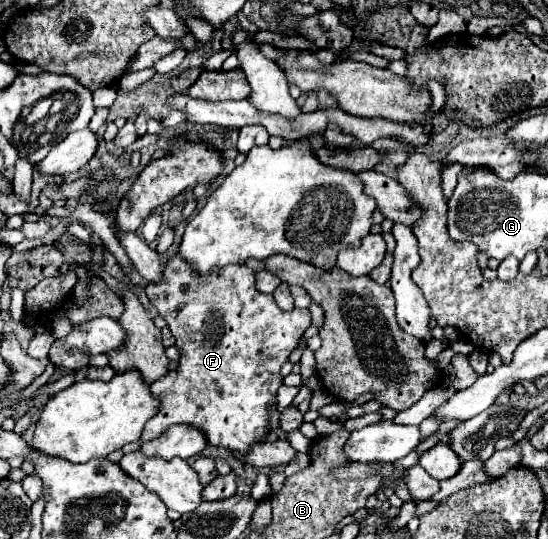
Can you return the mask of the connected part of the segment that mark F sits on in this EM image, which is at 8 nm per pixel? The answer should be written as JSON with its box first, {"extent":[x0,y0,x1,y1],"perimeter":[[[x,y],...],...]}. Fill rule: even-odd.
{"extent":[142,254,310,452],"perimeter":[[[178,254],[168,258],[162,282],[148,284],[146,294],[158,314],[168,322],[168,328],[176,338],[180,360],[176,372],[150,384],[150,390],[162,402],[162,408],[146,422],[142,440],[148,442],[158,438],[172,424],[192,424],[206,434],[208,444],[228,448],[230,452],[246,452],[252,444],[262,442],[270,432],[268,404],[276,398],[276,390],[282,386],[280,368],[300,342],[302,334],[310,328],[310,310],[294,308],[292,312],[284,312],[278,308],[272,296],[256,290],[254,272],[244,264],[226,266],[222,274],[198,274],[190,270],[190,264],[186,264],[184,258],[178,258]]]}

